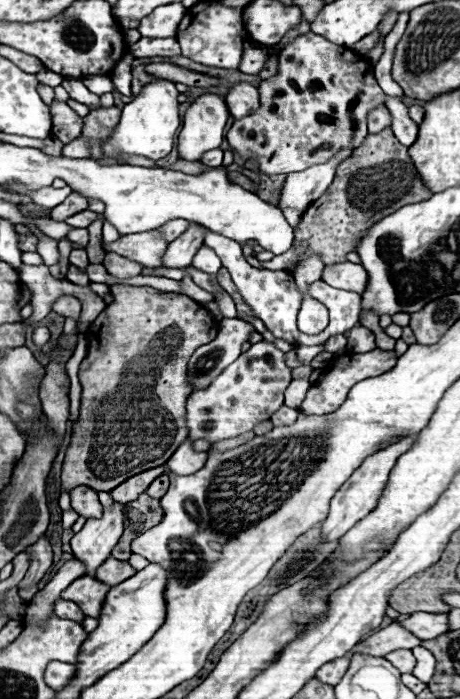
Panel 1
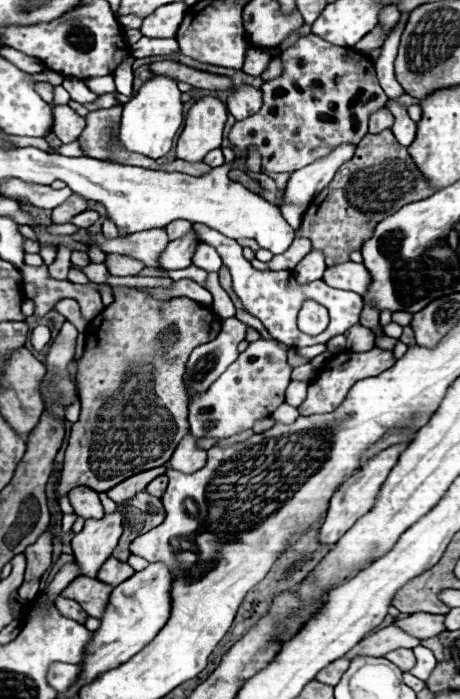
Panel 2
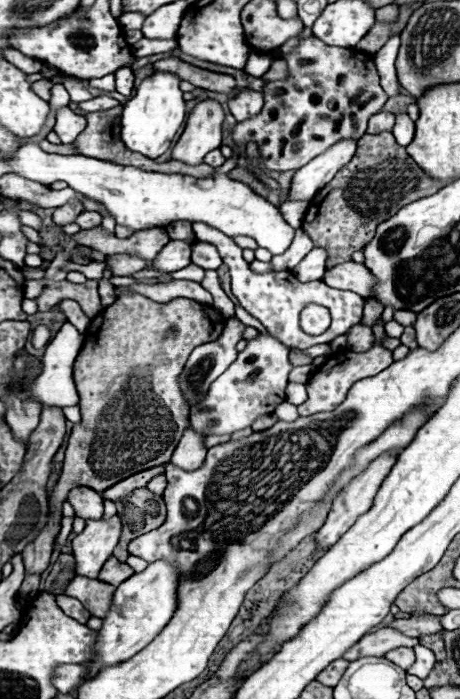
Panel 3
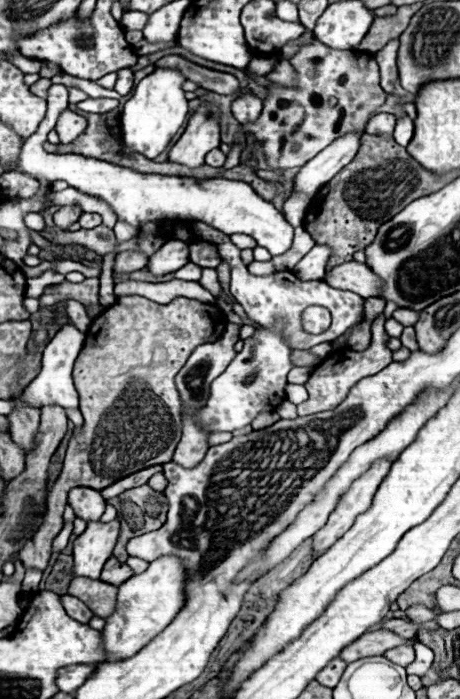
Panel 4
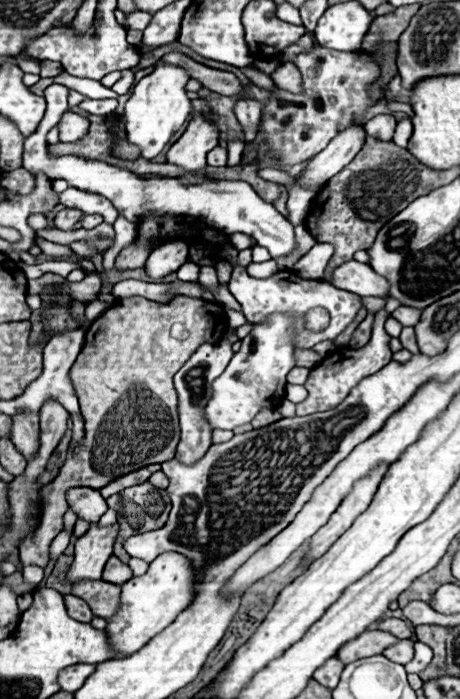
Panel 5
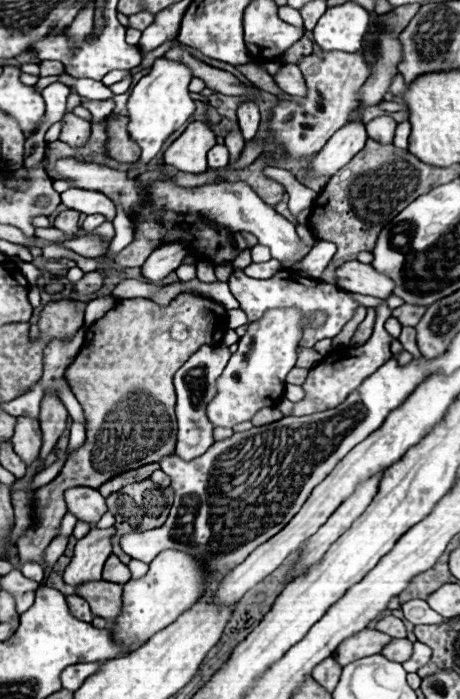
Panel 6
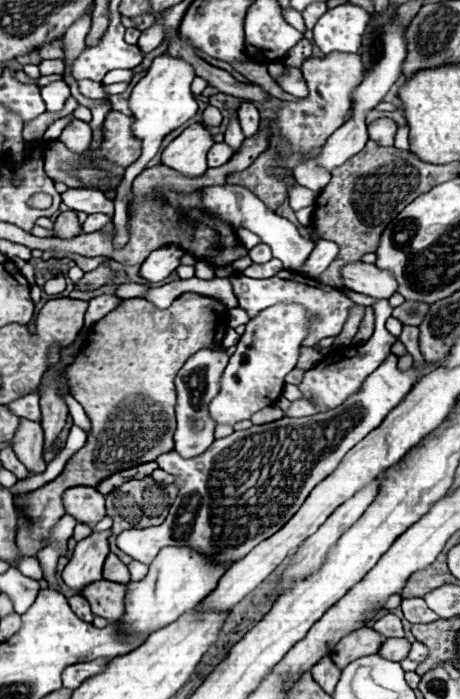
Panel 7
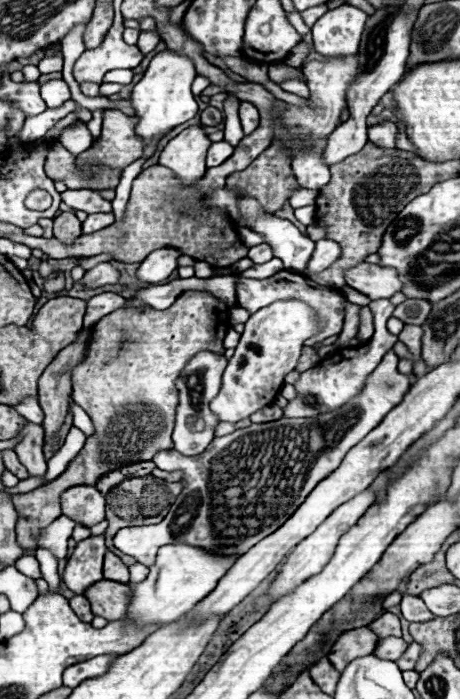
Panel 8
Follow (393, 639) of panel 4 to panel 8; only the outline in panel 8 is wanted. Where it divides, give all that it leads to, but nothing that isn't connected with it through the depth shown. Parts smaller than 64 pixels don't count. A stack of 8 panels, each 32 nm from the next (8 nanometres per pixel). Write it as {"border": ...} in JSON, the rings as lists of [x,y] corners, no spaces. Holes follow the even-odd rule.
{"border":[[[356,628],[338,638],[338,642],[332,646],[332,652],[328,654],[328,660],[338,672],[342,672],[352,660],[372,654],[378,640],[380,638],[370,628]]]}

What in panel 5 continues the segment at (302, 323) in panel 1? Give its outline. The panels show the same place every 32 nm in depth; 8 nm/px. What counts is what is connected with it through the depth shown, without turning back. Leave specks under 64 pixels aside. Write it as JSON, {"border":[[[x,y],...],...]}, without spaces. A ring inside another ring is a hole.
{"border":[[[314,308],[306,312],[306,328],[308,330],[322,330],[328,324],[328,314],[322,308]]]}

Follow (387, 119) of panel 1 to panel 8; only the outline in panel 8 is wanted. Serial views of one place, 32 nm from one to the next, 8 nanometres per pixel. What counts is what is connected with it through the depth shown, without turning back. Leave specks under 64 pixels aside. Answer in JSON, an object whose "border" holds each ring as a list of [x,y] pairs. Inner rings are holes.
{"border":[[[382,122],[368,128],[368,140],[378,148],[396,148],[396,124]]]}

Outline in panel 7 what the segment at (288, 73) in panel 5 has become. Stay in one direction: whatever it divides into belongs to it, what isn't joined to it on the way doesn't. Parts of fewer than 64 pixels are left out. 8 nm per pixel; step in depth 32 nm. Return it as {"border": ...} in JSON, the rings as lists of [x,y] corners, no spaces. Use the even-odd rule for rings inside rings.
{"border":[[[290,66],[288,72],[278,80],[278,84],[282,86],[284,92],[290,92],[290,94],[294,94],[298,98],[306,98],[306,94],[308,94],[306,82],[304,82],[304,78],[302,78],[302,74],[300,74],[298,68]]]}

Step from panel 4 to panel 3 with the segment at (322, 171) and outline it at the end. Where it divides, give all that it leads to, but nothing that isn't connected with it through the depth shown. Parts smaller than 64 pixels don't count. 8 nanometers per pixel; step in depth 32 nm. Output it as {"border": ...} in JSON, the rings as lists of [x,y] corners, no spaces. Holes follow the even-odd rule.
{"border":[[[346,138],[342,142],[336,142],[326,150],[326,154],[320,154],[318,158],[310,160],[306,166],[302,166],[290,186],[288,198],[296,200],[312,200],[335,174],[356,154],[358,142],[352,138]]]}

